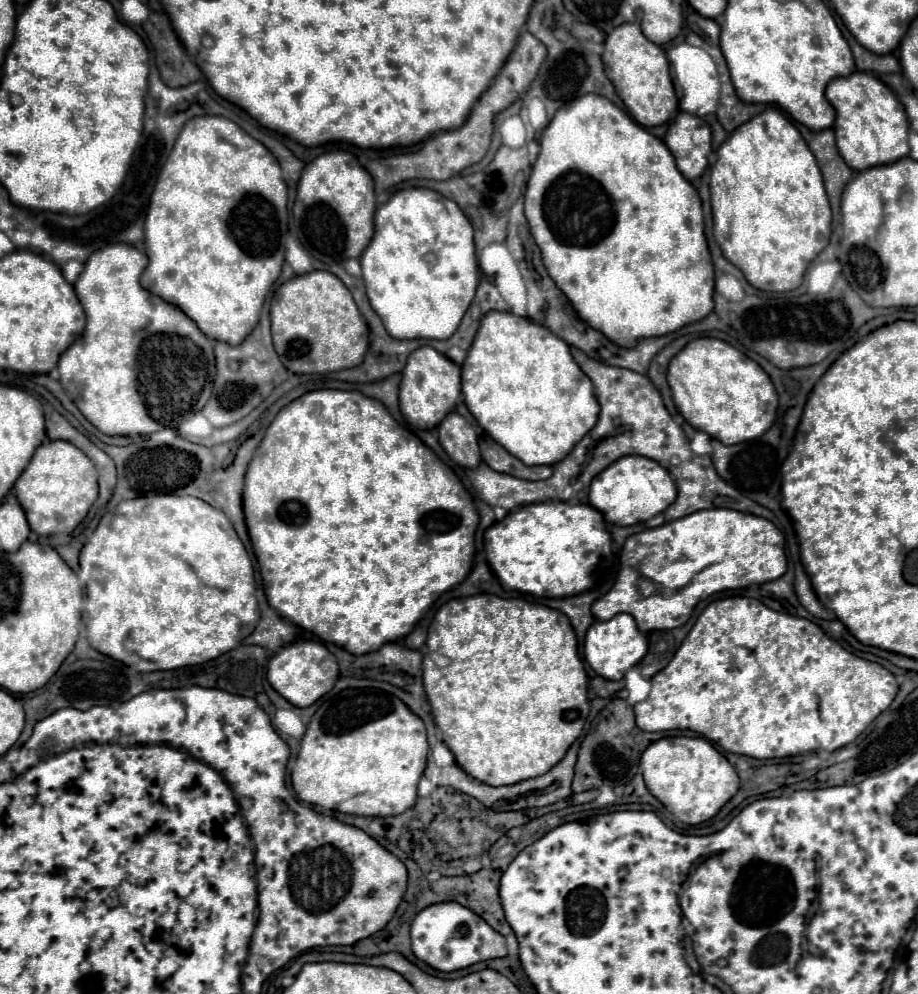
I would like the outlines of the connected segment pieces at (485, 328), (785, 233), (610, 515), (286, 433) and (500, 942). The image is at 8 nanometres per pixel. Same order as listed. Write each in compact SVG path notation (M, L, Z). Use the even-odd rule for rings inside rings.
M487 312L483 316L467 360L461 366L461 378L465 404L479 426L495 442L503 444L507 452L531 466L553 466L563 460L597 422L599 404L593 396L593 384L575 364L569 344L555 338L545 326L537 326L511 312Z
M767 108L763 114L739 126L721 144L717 156L717 164L711 170L711 208L715 242L723 256L735 264L757 290L795 290L803 282L805 268L825 248L825 240L829 244L831 236L831 208L815 156L793 122L775 108Z
M623 456L591 482L589 502L593 508L603 512L605 520L615 526L633 526L645 522L661 512L677 498L677 486L669 472L655 460L643 456Z
M315 390L287 404L271 422L265 432L261 446L257 448L247 474L243 490L243 510L253 544L253 554L257 558L263 588L269 604L293 624L317 634L321 640L337 644L351 654L367 654L379 650L387 642L397 642L405 638L415 624L421 620L423 612L447 590L461 584L473 566L475 552L475 530L479 524L479 514L475 510L473 498L463 488L455 472L413 432L403 428L393 420L379 400L367 398L357 390Z
M439 902L423 908L411 922L411 948L419 960L441 972L453 972L481 960L507 956L505 938L501 934L481 934L481 918L459 902Z

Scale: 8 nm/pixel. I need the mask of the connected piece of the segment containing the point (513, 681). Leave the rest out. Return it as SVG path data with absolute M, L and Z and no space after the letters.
M477 594L469 598L455 598L449 600L445 606L439 608L435 614L429 636L425 643L423 658L423 686L431 704L431 712L435 718L437 728L443 734L443 742L453 752L457 766L461 766L469 776L475 780L489 784L489 786L505 786L515 784L521 780L529 780L535 776L541 776L549 772L567 752L567 748L579 738L583 732L587 714L589 714L589 698L587 698L587 674L585 666L577 652L577 638L569 624L569 618L553 608L547 608L543 604L533 604L523 598L499 598L493 594Z

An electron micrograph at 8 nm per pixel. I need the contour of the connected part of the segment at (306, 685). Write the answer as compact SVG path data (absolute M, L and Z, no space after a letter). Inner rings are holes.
M299 640L281 648L269 660L269 666L267 666L269 684L285 700L289 700L293 706L299 706L299 708L307 708L313 702L317 702L323 694L327 694L335 686L337 678L339 678L337 658L325 648L325 644L313 642L313 640Z

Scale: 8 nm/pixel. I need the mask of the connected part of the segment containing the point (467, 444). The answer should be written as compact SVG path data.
M451 412L439 424L439 442L451 460L465 468L475 468L481 462L475 432L467 426L465 418Z

